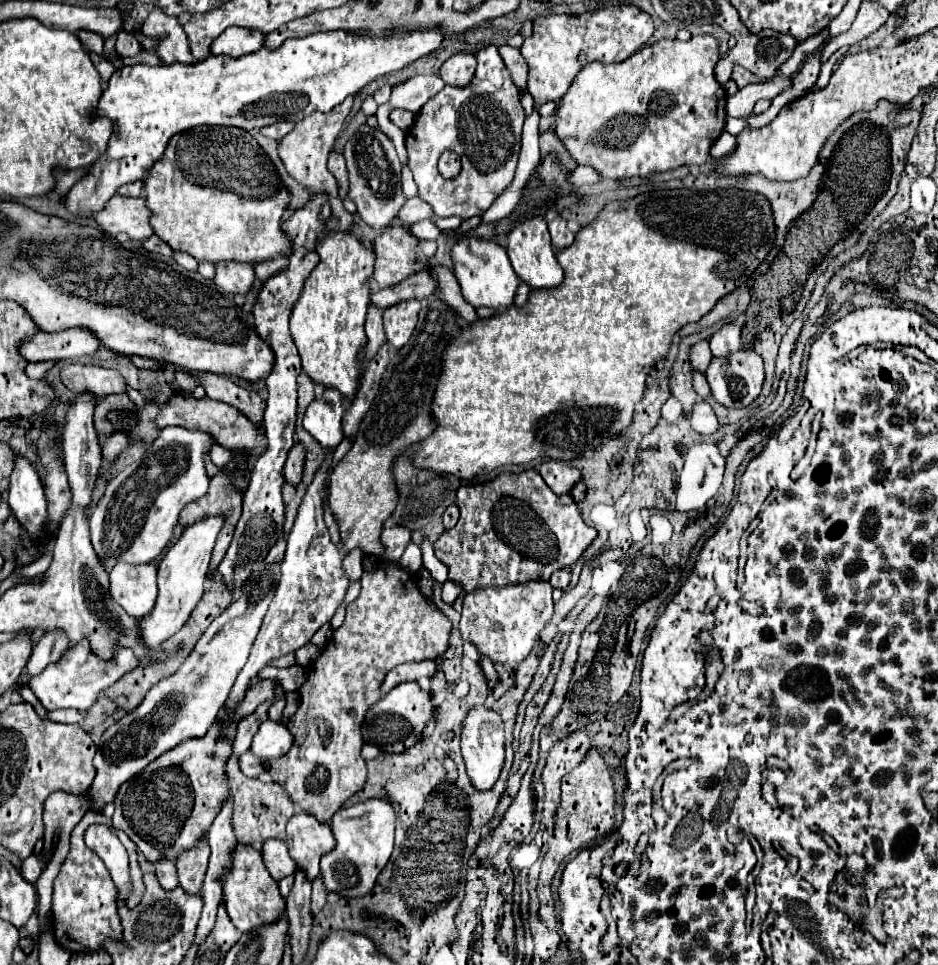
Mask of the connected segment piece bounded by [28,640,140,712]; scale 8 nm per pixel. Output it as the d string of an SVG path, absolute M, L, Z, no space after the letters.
M80 640L76 646L70 646L56 664L48 664L42 674L32 676L28 686L46 710L76 708L76 710L84 712L96 702L100 692L110 688L116 680L120 680L126 672L134 670L138 664L140 664L140 660L134 656L134 652L130 648L118 648L118 652L112 660L102 660L92 652L88 640Z

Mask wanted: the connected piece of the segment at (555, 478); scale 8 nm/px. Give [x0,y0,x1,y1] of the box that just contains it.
[540,460,582,494]

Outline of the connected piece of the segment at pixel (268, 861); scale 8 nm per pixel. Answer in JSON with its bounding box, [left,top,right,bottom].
[262,838,296,880]

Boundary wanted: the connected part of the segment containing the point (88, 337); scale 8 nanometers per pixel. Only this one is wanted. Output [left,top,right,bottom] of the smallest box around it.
[18,328,98,362]

